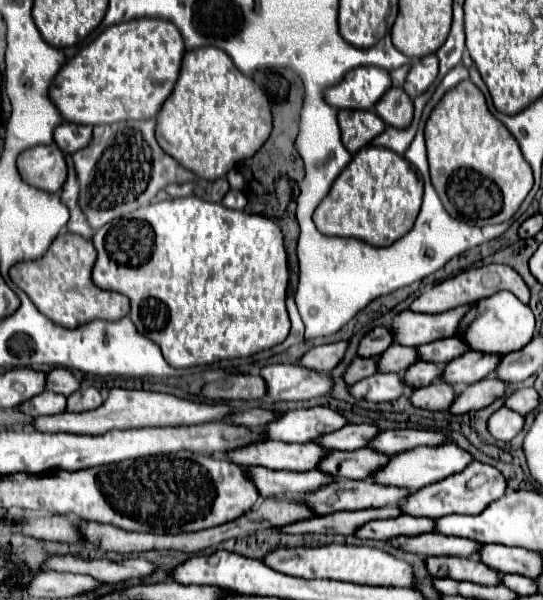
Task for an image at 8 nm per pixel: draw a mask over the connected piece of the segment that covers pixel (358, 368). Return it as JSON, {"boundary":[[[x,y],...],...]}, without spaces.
{"boundary":[[[355,358],[347,366],[343,380],[351,386],[351,384],[355,384],[355,382],[359,382],[359,380],[363,380],[375,372],[377,372],[377,358]]]}

